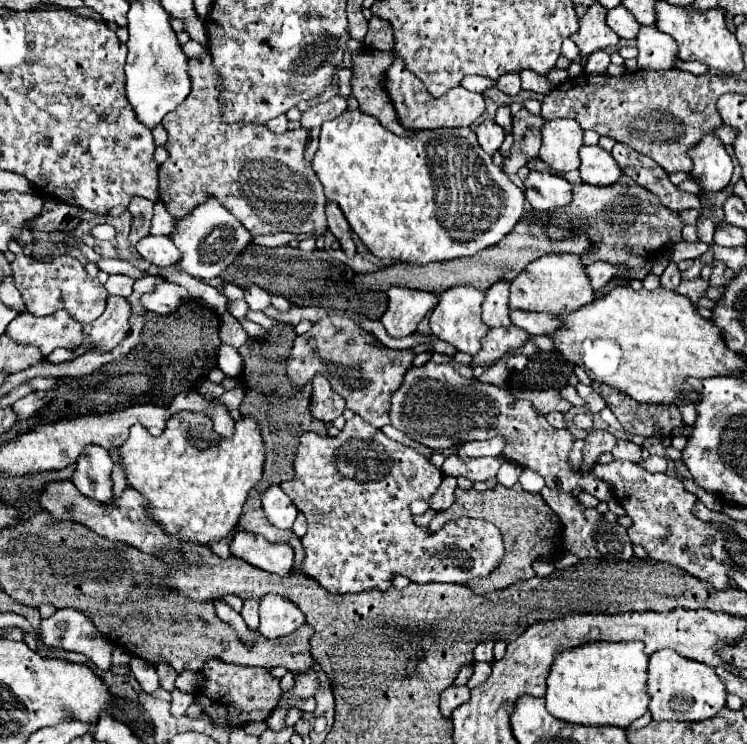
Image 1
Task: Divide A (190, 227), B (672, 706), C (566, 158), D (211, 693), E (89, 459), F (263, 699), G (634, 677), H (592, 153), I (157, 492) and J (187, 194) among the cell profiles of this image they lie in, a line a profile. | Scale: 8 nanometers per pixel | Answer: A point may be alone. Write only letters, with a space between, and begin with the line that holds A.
A
B
C
D F
E
G
H
I
J

